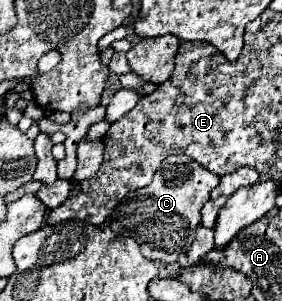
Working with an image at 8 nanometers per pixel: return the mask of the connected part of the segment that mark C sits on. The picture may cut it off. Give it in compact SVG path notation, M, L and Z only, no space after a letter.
M169 155L161 163L161 167L155 171L153 181L147 187L141 187L133 193L127 193L121 199L121 203L115 207L115 211L109 219L109 227L117 235L133 237L141 245L141 253L147 259L175 263L179 259L179 255L187 253L187 249L191 247L191 241L195 239L195 231L201 225L199 211L209 201L209 193L217 187L217 183L219 183L219 177L213 175L211 171L203 169L201 165L197 165L197 161L193 161L191 157L187 157L187 155Z

